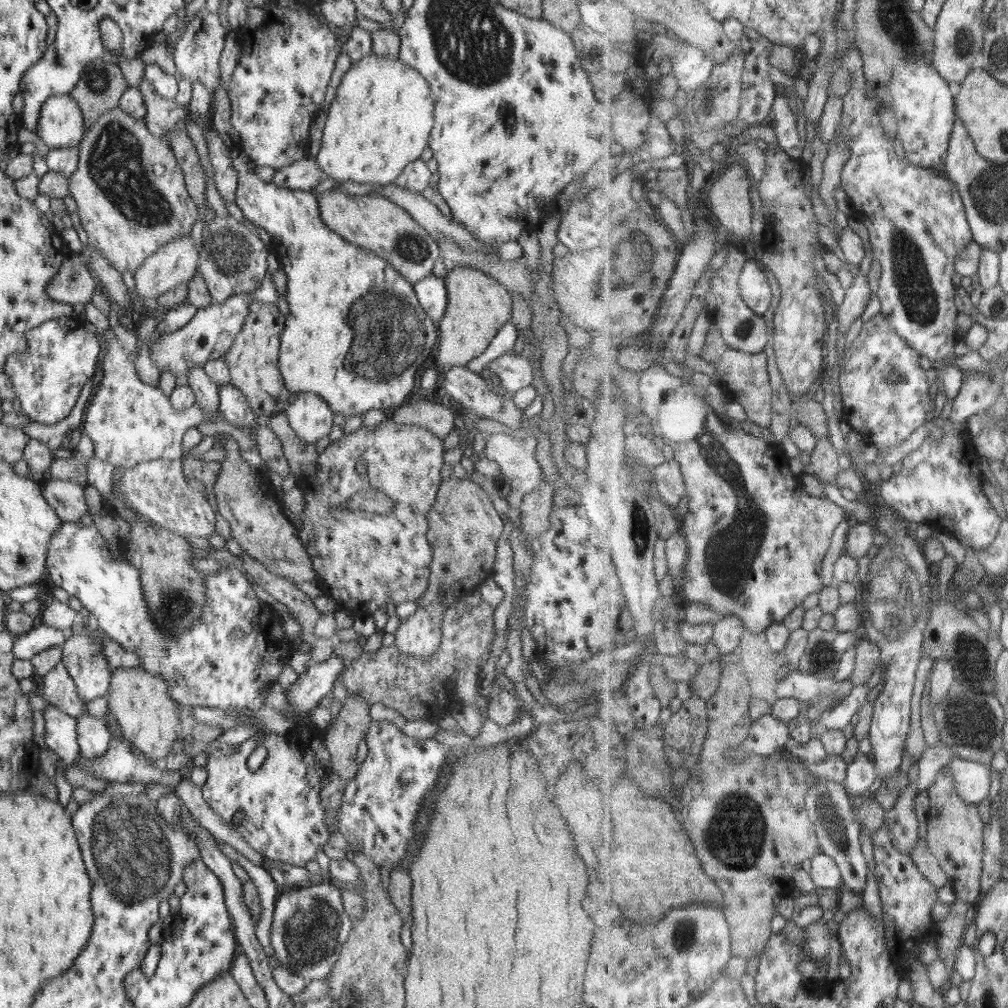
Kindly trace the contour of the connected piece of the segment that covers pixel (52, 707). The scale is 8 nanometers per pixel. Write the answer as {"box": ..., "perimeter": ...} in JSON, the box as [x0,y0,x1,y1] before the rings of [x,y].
{"box":[44,702,81,766],"perimeter":[[[48,702],[44,713],[45,742],[66,766],[74,766],[81,750],[77,741],[77,720],[56,704]]]}

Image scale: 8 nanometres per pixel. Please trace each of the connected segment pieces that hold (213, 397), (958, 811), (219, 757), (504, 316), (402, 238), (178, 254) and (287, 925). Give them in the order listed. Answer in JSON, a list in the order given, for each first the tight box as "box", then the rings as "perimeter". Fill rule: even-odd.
[{"box":[188,366,219,423],"perimeter":[[[192,366],[188,372],[188,384],[195,395],[195,405],[198,406],[202,420],[204,415],[209,416],[210,423],[216,423],[219,416],[218,386],[210,380],[210,376],[203,370],[203,366]]]},{"box":[927,765,987,902],"perimeter":[[[950,765],[943,768],[938,781],[930,790],[930,797],[932,803],[934,802],[927,834],[931,849],[953,879],[958,898],[968,902],[980,901],[984,896],[983,877],[986,866],[987,823],[982,818],[978,803],[968,802],[960,794],[954,769]]]},{"box":[201,714,331,868],"perimeter":[[[244,714],[236,717],[244,721],[244,725],[259,728],[260,733],[257,738],[250,738],[238,745],[239,749],[232,748],[232,745],[226,742],[221,742],[220,749],[210,753],[205,766],[208,778],[201,787],[202,796],[227,823],[232,822],[236,814],[240,814],[240,822],[236,822],[233,827],[263,858],[304,868],[308,860],[316,858],[317,851],[319,848],[324,848],[330,837],[326,826],[326,812],[324,812],[320,800],[321,782],[331,772],[331,757],[325,745],[325,736],[317,728],[308,732],[306,729],[303,731],[293,729],[284,736],[279,736],[280,732],[272,732],[271,729],[259,723],[250,724],[244,718]],[[258,744],[266,746],[267,756],[262,766],[252,772],[246,761]]]},{"box":[436,265,512,368],"perimeter":[[[457,265],[447,271],[445,280],[447,303],[444,316],[436,323],[438,329],[439,368],[464,367],[482,355],[500,327],[512,318],[512,297],[506,287],[488,274],[470,267]]]},{"box":[315,189,442,284],"perimeter":[[[336,189],[328,194],[317,194],[315,198],[320,208],[320,218],[332,232],[356,246],[375,252],[410,284],[430,275],[435,262],[442,256],[437,241],[424,226],[418,224],[406,209],[383,196],[351,196]]]},{"box":[133,236,200,299],"perimeter":[[[182,236],[161,246],[158,251],[145,259],[142,266],[136,269],[133,276],[136,294],[142,298],[158,299],[176,285],[190,282],[190,279],[198,272],[200,263],[198,250],[191,236]]]},{"box":[270,879,353,982],"perimeter":[[[314,879],[311,886],[292,885],[281,889],[275,901],[270,931],[275,958],[307,982],[324,980],[339,958],[353,923],[343,908],[340,890],[331,884]]]}]

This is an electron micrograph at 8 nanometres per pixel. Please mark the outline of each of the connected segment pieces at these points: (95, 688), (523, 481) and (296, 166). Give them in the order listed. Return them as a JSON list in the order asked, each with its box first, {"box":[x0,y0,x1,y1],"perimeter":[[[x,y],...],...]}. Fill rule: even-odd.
[{"box":[62,616,113,702],"perimeter":[[[91,616],[88,618],[90,622],[87,624],[82,624],[81,620],[78,620],[69,631],[69,635],[66,636],[64,644],[62,644],[62,662],[65,664],[69,676],[73,679],[82,702],[100,697],[106,698],[113,674],[112,667],[108,665],[108,659],[100,652],[100,643],[90,637],[92,627],[97,626]]]},{"box":[484,434,543,495],"perimeter":[[[491,434],[491,438],[484,444],[484,456],[492,462],[498,463],[502,470],[503,478],[510,484],[511,487],[519,486],[523,488],[522,494],[526,495],[532,489],[540,485],[543,480],[543,472],[535,459],[534,452],[528,448],[526,450],[526,440],[524,435],[518,437],[502,434]]]},{"box":[270,157,324,193],"perimeter":[[[308,157],[276,169],[270,182],[282,188],[302,189],[312,193],[312,186],[316,186],[324,176],[316,158]]]}]

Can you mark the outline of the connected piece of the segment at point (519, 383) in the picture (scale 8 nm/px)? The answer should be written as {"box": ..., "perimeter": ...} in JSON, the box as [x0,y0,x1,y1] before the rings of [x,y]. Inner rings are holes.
{"box":[490,350,534,395],"perimeter":[[[513,350],[494,359],[490,363],[490,375],[496,374],[503,386],[512,395],[516,392],[531,389],[534,380],[533,366],[528,357],[523,357]]]}

